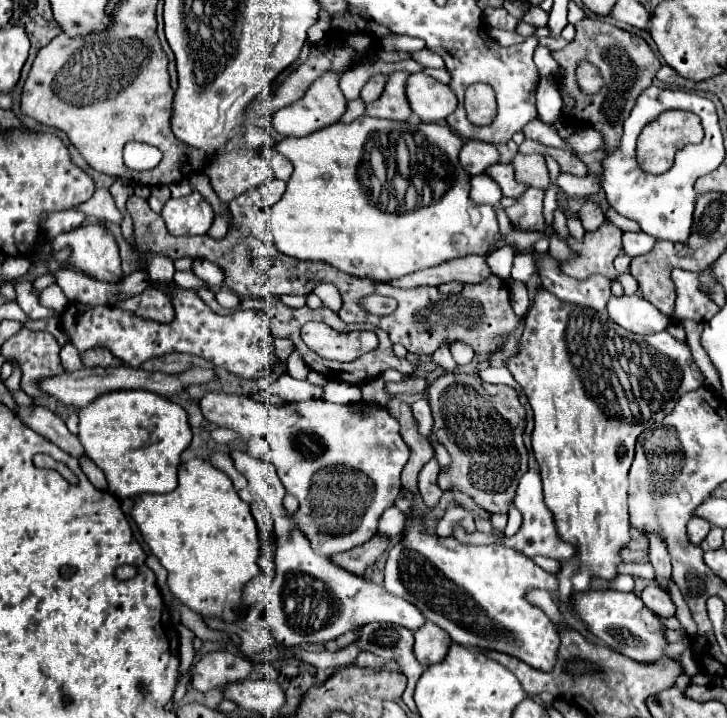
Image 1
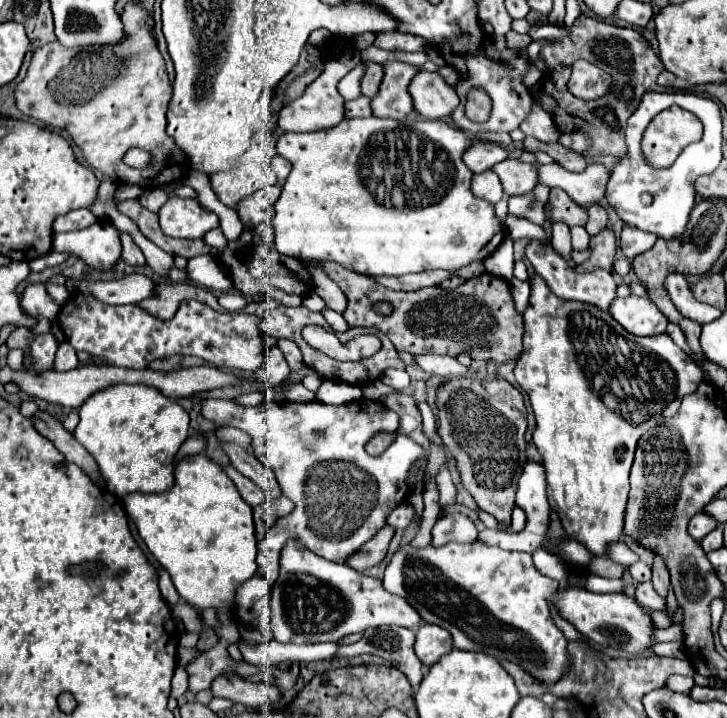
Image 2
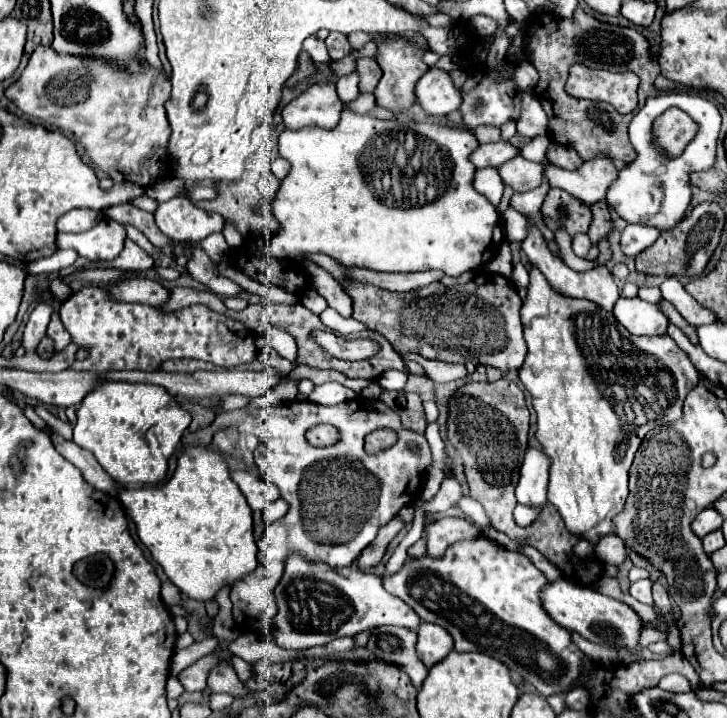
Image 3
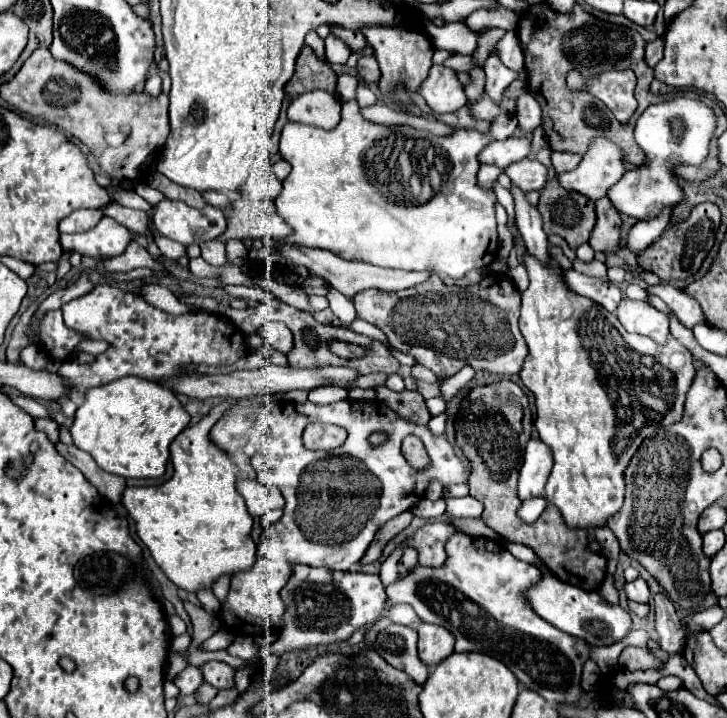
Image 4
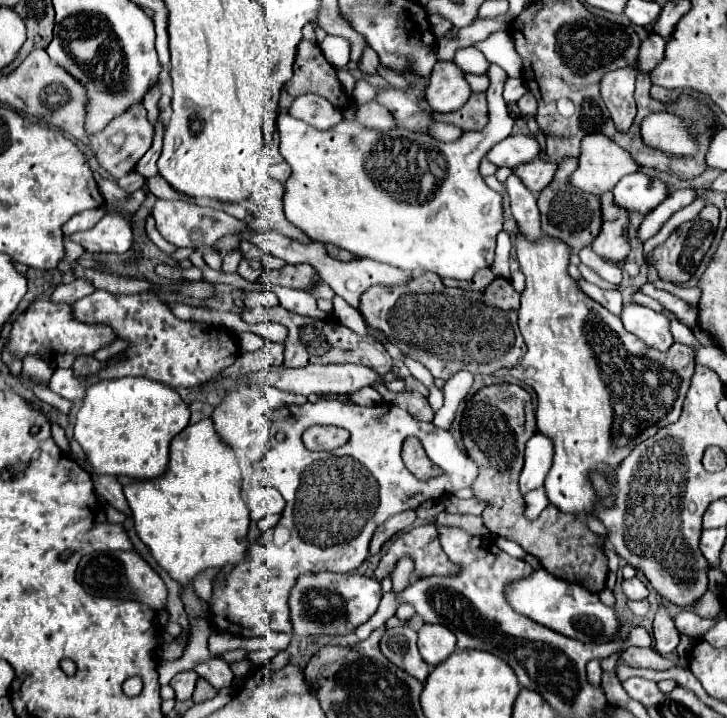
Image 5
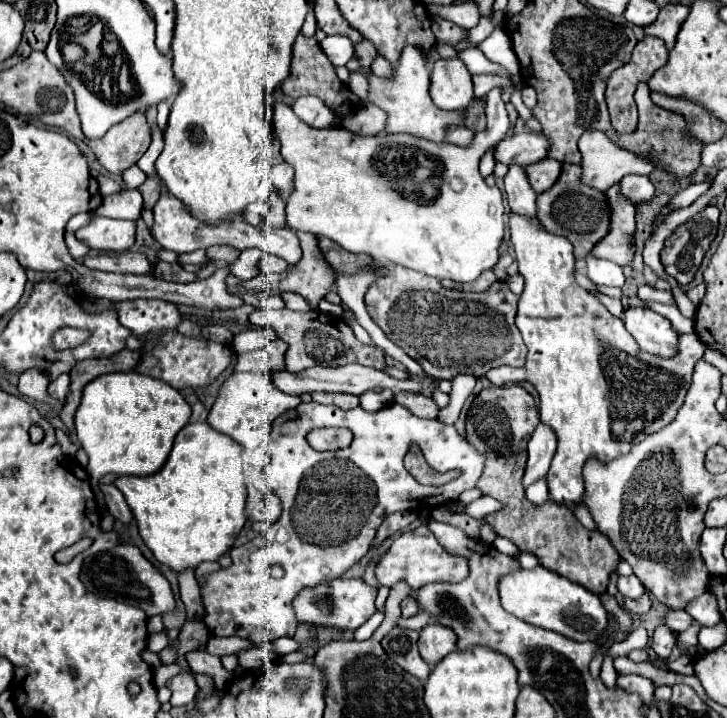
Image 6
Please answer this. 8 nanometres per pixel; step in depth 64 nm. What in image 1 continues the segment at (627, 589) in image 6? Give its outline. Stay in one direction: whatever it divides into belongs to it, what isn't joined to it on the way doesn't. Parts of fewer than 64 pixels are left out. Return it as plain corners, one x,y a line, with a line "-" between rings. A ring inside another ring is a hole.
648,586
642,592
642,600
646,602
648,608
652,608
654,612
658,612
662,618
672,618
676,616
676,606
672,602
672,598
668,596
668,592
664,588
658,586

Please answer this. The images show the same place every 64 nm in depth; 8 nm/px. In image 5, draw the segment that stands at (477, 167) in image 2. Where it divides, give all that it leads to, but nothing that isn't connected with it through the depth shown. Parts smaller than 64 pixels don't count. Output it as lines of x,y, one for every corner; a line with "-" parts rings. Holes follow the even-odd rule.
516,134
516,136
504,138
496,146
492,146
486,154
486,160
490,160
496,166
514,168
522,162
530,162
532,158
538,156
538,152
540,152
540,146
534,136

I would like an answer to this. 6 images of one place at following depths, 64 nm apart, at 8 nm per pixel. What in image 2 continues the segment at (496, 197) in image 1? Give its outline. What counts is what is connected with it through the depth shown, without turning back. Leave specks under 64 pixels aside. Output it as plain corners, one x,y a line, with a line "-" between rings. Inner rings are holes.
482,172
474,174
472,178
472,192
476,198
484,199
493,205
502,199
502,186
494,172

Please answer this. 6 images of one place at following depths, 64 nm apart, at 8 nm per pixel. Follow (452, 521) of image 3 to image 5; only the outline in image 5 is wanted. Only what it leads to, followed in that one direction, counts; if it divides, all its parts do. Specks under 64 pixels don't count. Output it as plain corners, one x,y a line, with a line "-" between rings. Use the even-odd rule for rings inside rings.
436,522
412,528
410,532
396,538
396,542
392,542
388,554
380,560
374,578
382,580
386,574
390,574
394,570
396,560
404,554
410,554
414,558
416,576
454,574
456,572
454,564
448,562
448,556
444,554
442,546
440,546

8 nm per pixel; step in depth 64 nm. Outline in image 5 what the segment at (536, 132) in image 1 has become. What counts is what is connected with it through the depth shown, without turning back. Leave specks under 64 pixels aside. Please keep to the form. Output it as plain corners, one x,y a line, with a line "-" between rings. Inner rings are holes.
526,92
520,100
518,100
518,110
520,110
520,116
526,118
526,116
536,116
536,98

